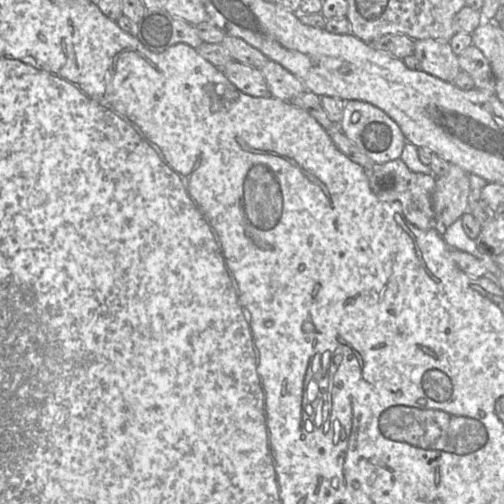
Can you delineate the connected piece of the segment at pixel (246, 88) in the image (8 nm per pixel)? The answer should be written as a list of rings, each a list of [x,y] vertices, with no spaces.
[[[231,59],[221,71],[242,93],[255,98],[269,97],[268,86],[260,69]]]

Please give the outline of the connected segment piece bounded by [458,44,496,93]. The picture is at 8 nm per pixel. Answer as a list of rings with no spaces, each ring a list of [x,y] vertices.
[[[473,44],[458,55],[459,67],[474,80],[475,88],[495,93],[496,79],[483,53]]]

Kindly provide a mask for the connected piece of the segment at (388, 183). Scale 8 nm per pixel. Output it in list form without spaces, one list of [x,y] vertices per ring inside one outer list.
[[[400,158],[384,164],[371,164],[369,168],[364,169],[371,191],[380,200],[398,202],[405,219],[409,223],[419,229],[436,230],[443,236],[447,227],[437,219],[432,204],[432,195],[437,177],[433,174],[423,174],[411,171]]]

